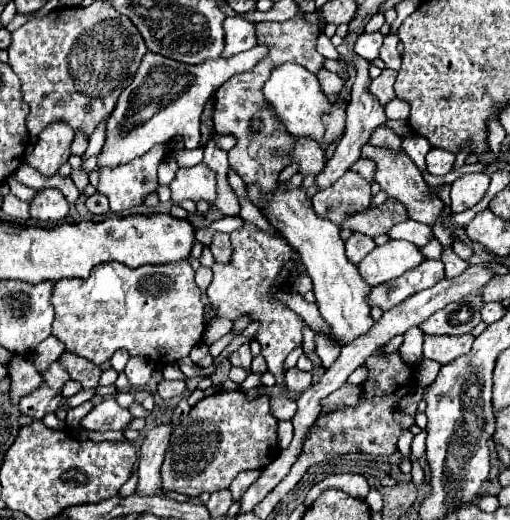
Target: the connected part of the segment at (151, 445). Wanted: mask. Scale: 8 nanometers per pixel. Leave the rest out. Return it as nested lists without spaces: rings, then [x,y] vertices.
[[[160,424],[156,428],[152,428],[142,446],[140,446],[140,462],[138,462],[138,488],[136,492],[142,496],[150,496],[150,494],[160,494],[164,498],[174,498],[178,502],[187,502],[189,498],[183,494],[162,494],[160,488],[160,464],[164,462],[164,452],[172,434],[172,426],[170,424]]]

